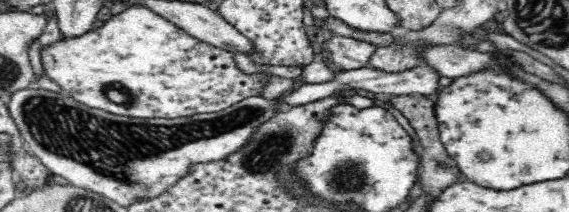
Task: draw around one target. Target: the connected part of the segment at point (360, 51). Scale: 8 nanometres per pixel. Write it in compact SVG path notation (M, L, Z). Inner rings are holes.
M333 35L324 40L324 63L335 73L367 67L375 50L371 42Z

